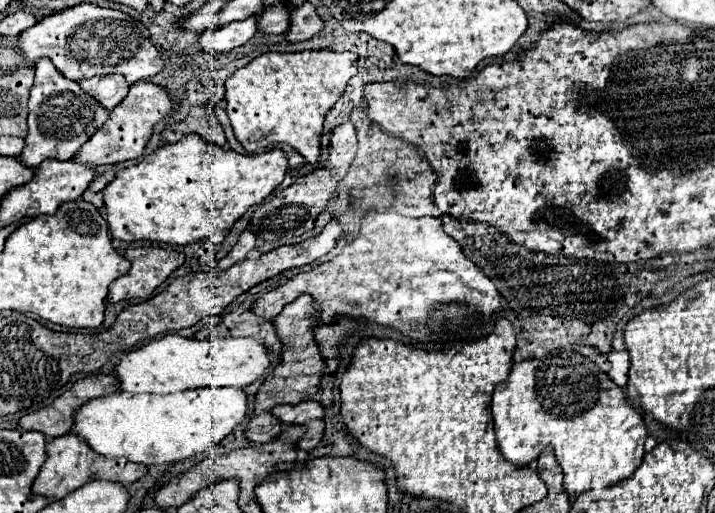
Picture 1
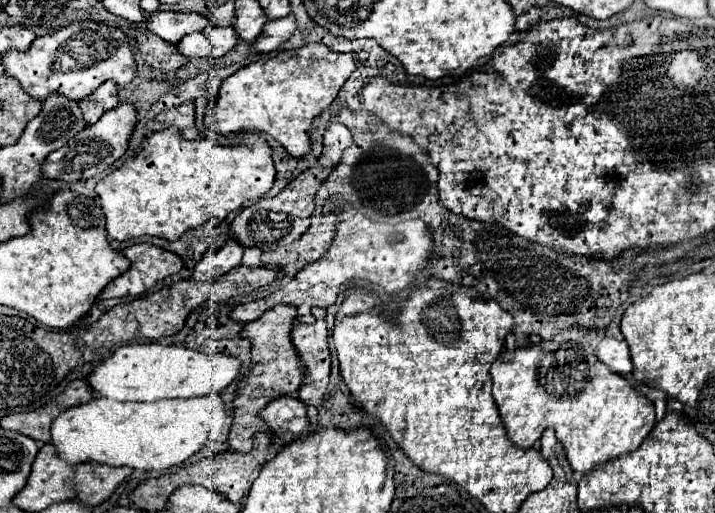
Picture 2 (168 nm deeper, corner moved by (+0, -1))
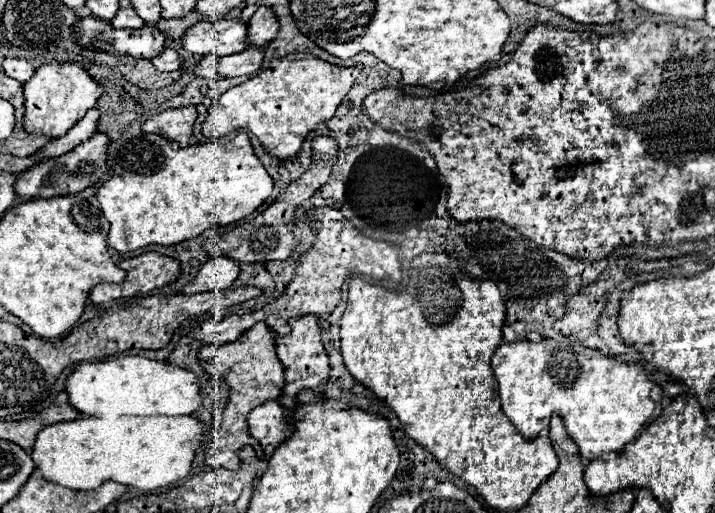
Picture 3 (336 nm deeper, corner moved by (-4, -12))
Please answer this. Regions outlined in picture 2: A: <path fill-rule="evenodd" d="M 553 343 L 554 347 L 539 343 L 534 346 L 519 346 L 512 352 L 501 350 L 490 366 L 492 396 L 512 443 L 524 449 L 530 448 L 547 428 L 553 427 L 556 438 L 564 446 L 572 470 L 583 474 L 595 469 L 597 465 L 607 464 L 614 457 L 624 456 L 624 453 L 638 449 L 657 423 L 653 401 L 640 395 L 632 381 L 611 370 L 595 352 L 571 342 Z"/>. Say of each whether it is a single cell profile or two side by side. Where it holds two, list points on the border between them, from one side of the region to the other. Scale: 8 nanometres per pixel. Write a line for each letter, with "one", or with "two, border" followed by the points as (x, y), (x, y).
A: one

